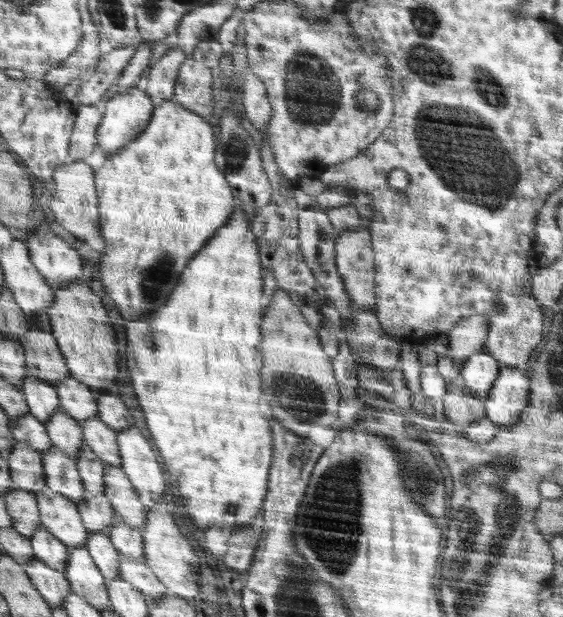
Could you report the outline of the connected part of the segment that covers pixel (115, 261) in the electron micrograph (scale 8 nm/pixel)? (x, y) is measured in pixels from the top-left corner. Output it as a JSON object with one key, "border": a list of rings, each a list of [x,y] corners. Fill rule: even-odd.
{"border":[[[170,99],[158,101],[149,128],[121,152],[107,157],[105,165],[96,173],[102,236],[106,242],[101,273],[107,295],[115,301],[125,322],[140,320],[164,307],[187,264],[234,214],[235,198],[214,158],[213,126],[192,109]]]}

